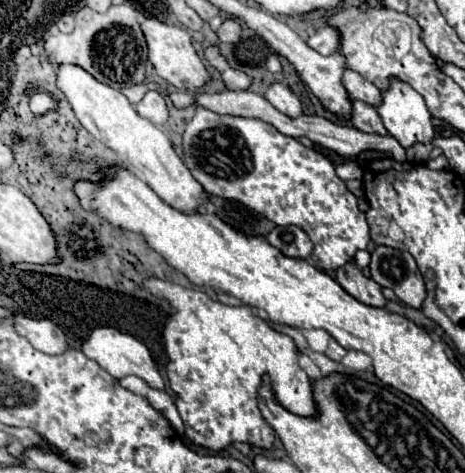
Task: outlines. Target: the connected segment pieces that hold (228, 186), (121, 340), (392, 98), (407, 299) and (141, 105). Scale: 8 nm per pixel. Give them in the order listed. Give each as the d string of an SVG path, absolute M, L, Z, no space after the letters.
M203 107L195 109L195 117L187 123L183 133L183 163L209 195L237 201L275 225L295 225L303 229L315 245L309 263L321 271L335 271L343 267L345 263L353 261L355 253L365 249L371 241L365 213L359 209L357 197L347 189L345 181L337 177L333 163L319 151L275 131L275 127L261 119L215 115Z
M97 327L95 331L91 331L91 335L83 341L83 353L97 361L109 375L113 375L115 379L123 379L127 375L137 375L141 379L145 379L151 387L155 389L163 389L165 383L163 383L163 377L159 375L153 359L151 359L151 353L149 349L139 341L135 339L133 335L123 335L121 331L115 331L113 327Z
M395 79L383 93L383 103L377 107L377 113L389 135L393 135L405 149L415 143L427 145L435 139L435 127L425 99L407 87L407 83Z
M379 245L371 253L369 269L373 281L377 281L381 287L393 289L399 301L405 305L421 309L427 297L427 289L415 259L407 251Z
M149 91L139 103L137 103L137 113L145 119L149 119L155 125L165 125L167 123L167 105L163 95L159 95L157 91Z

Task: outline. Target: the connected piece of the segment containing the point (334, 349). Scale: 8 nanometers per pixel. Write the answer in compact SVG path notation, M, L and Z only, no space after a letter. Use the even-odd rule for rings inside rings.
M335 339L329 341L329 347L327 347L327 351L325 351L325 355L327 355L329 359L333 359L333 361L341 361L341 359L345 357L345 353L347 353L347 349L343 349Z

